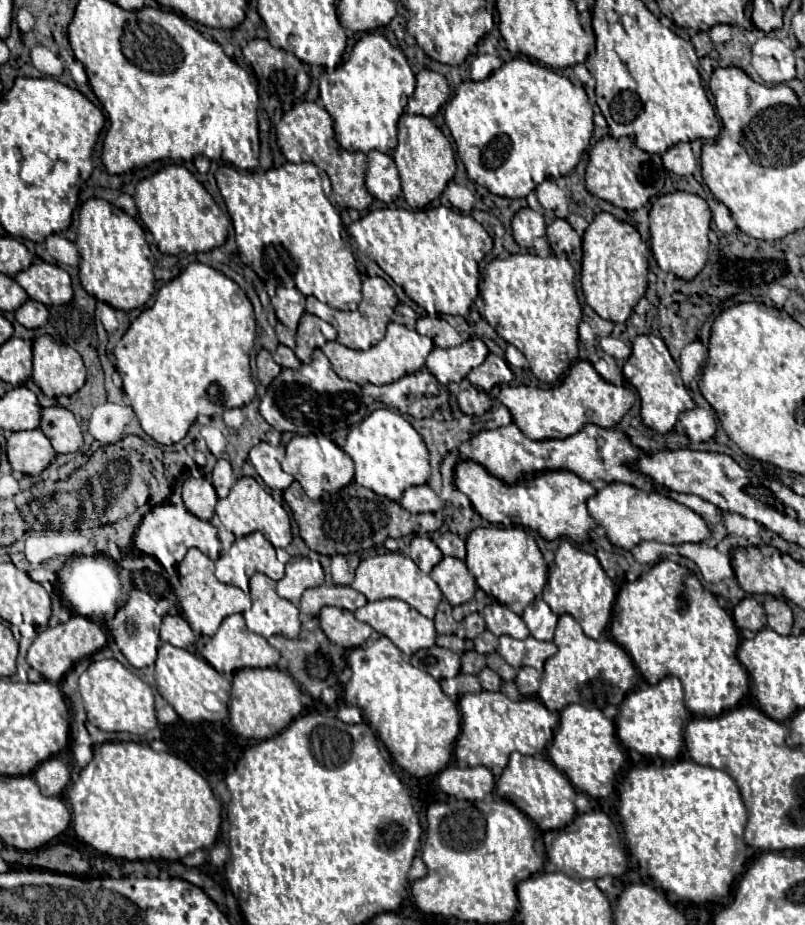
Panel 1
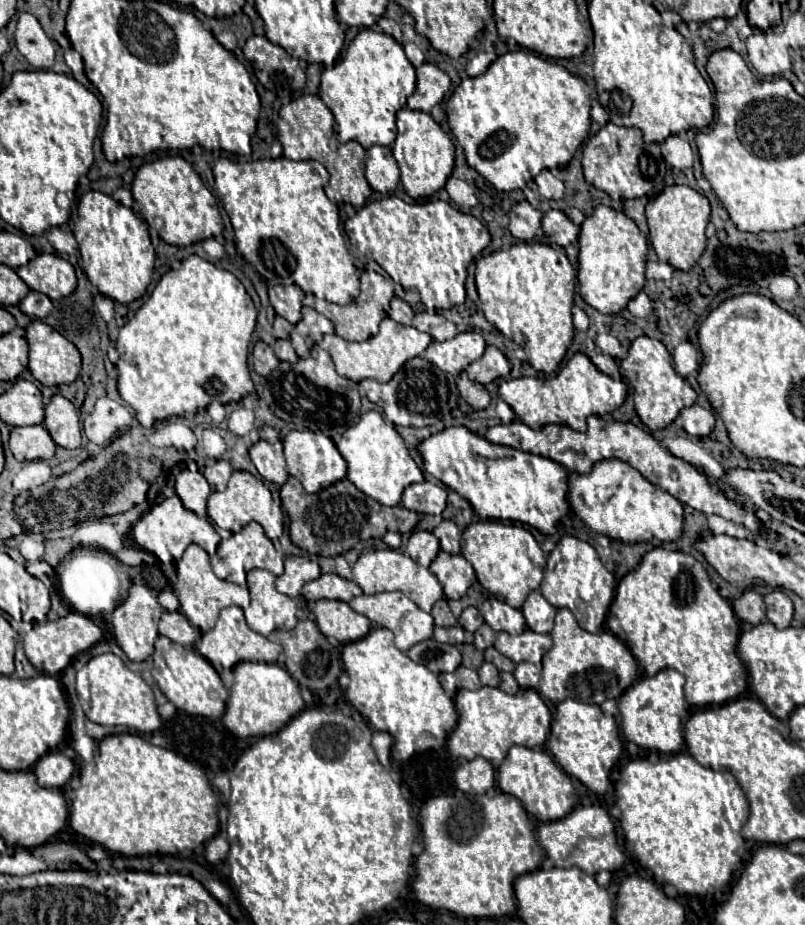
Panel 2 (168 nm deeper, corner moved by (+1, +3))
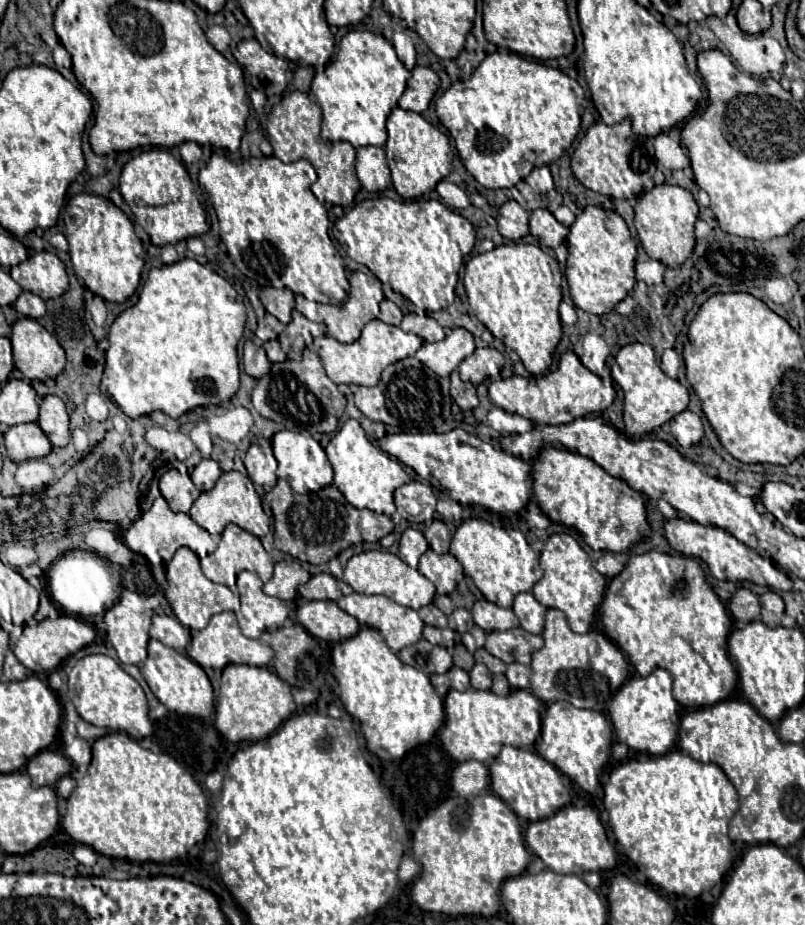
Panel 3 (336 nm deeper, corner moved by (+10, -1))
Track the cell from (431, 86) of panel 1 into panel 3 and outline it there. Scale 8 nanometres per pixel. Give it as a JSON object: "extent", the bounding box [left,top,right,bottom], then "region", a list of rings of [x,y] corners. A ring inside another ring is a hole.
{"extent":[398,65,440,113],"region":[[[416,65],[412,69],[412,77],[404,89],[404,95],[400,97],[398,105],[406,111],[422,113],[428,109],[436,89],[440,87],[440,79],[430,67]]]}

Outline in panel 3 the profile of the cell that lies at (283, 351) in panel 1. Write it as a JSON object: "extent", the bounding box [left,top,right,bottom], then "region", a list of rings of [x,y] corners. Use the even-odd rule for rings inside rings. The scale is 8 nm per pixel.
{"extent":[264,339,286,363],"region":[[[274,339],[274,341],[266,341],[266,343],[264,343],[264,351],[266,351],[266,355],[268,355],[268,359],[270,359],[272,363],[286,361],[286,353],[280,349],[278,339]]]}

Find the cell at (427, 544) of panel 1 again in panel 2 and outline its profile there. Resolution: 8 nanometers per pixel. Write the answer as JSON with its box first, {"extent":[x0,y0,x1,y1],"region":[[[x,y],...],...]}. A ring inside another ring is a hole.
{"extent":[407,529,439,567],"region":[[[415,529],[413,535],[409,537],[407,543],[407,553],[413,561],[417,561],[421,567],[429,567],[433,563],[433,559],[439,553],[439,541],[433,533],[423,531],[423,529]]]}

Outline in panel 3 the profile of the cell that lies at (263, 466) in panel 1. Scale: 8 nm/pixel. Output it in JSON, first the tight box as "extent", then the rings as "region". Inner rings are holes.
{"extent":[244,445,278,491],"region":[[[251,445],[244,457],[244,465],[252,483],[262,485],[266,491],[270,491],[276,485],[278,477],[275,472],[278,463],[270,447],[268,449],[260,445]]]}

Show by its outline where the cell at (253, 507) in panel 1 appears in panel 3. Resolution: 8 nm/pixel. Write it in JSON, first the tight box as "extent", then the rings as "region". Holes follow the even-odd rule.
{"extent":[190,471,270,537],"region":[[[238,471],[222,473],[210,491],[200,493],[200,497],[194,501],[194,505],[190,509],[190,517],[212,535],[220,535],[228,523],[234,523],[234,525],[246,529],[248,533],[252,533],[256,537],[264,537],[270,529],[270,519],[266,517],[266,513],[262,509],[260,497],[256,495],[252,481]]]}

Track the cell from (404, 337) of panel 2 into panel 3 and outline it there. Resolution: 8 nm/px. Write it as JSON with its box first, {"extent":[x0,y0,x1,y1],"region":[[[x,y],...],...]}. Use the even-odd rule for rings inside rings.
{"extent":[314,319,422,385],"region":[[[372,319],[364,329],[362,335],[354,343],[338,343],[336,339],[322,335],[314,339],[314,351],[320,355],[326,375],[334,383],[346,383],[346,385],[376,385],[380,383],[380,373],[390,363],[396,363],[400,359],[412,357],[422,345],[422,339],[414,333],[404,333],[400,327],[386,325],[378,319]]]}

